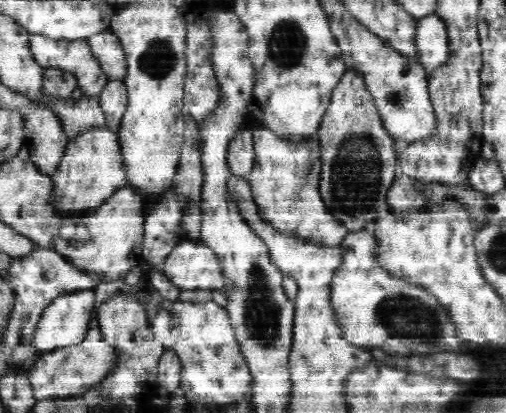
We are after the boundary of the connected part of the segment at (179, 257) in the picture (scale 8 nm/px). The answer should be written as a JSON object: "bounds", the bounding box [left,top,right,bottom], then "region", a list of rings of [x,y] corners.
{"bounds":[157,238,223,289],"region":[[[184,238],[157,267],[180,289],[223,289],[219,258],[203,243]]]}

